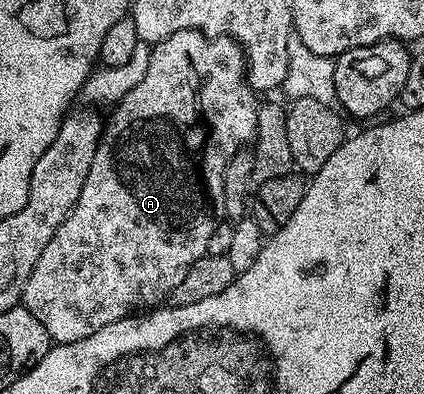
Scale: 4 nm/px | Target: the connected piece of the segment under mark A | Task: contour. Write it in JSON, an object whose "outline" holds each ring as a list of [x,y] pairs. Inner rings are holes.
{"outline":[[[178,30],[178,34],[170,34],[170,38],[151,45],[151,49],[146,78],[142,78],[142,82],[138,82],[134,90],[115,101],[116,116],[110,117],[109,120],[107,117],[103,125],[100,141],[86,174],[86,182],[82,186],[82,194],[78,194],[78,202],[68,212],[60,228],[54,230],[54,238],[46,242],[46,250],[42,250],[38,262],[34,262],[34,270],[24,287],[22,307],[30,310],[30,314],[34,314],[34,318],[38,318],[42,326],[46,326],[46,334],[56,344],[69,344],[82,338],[90,338],[94,330],[102,330],[102,326],[110,322],[125,320],[141,310],[152,310],[165,303],[174,286],[178,286],[178,282],[186,278],[186,270],[190,270],[190,266],[198,262],[198,258],[208,255],[210,234],[214,234],[217,224],[221,223],[224,210],[222,174],[230,158],[234,158],[234,154],[245,146],[251,145],[256,138],[260,104],[257,93],[248,82],[244,50],[235,40],[229,36],[207,36],[198,30]]]}

